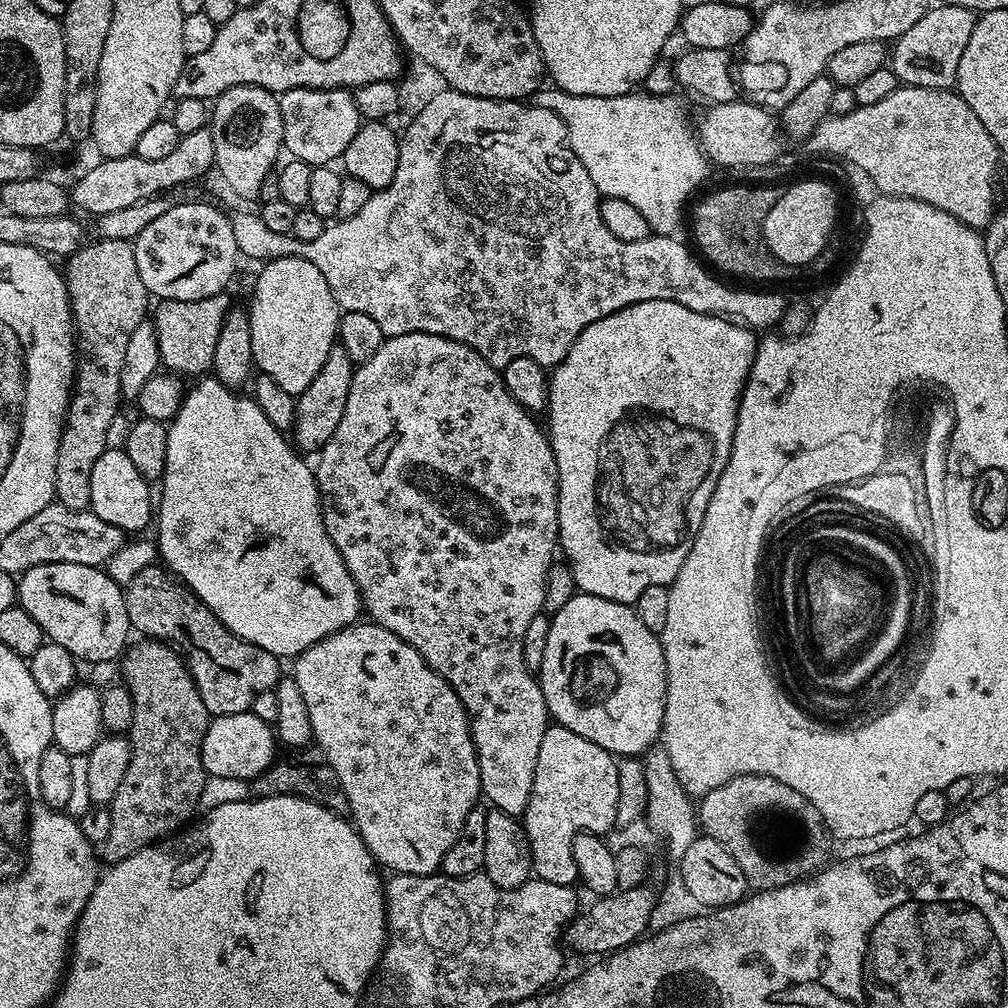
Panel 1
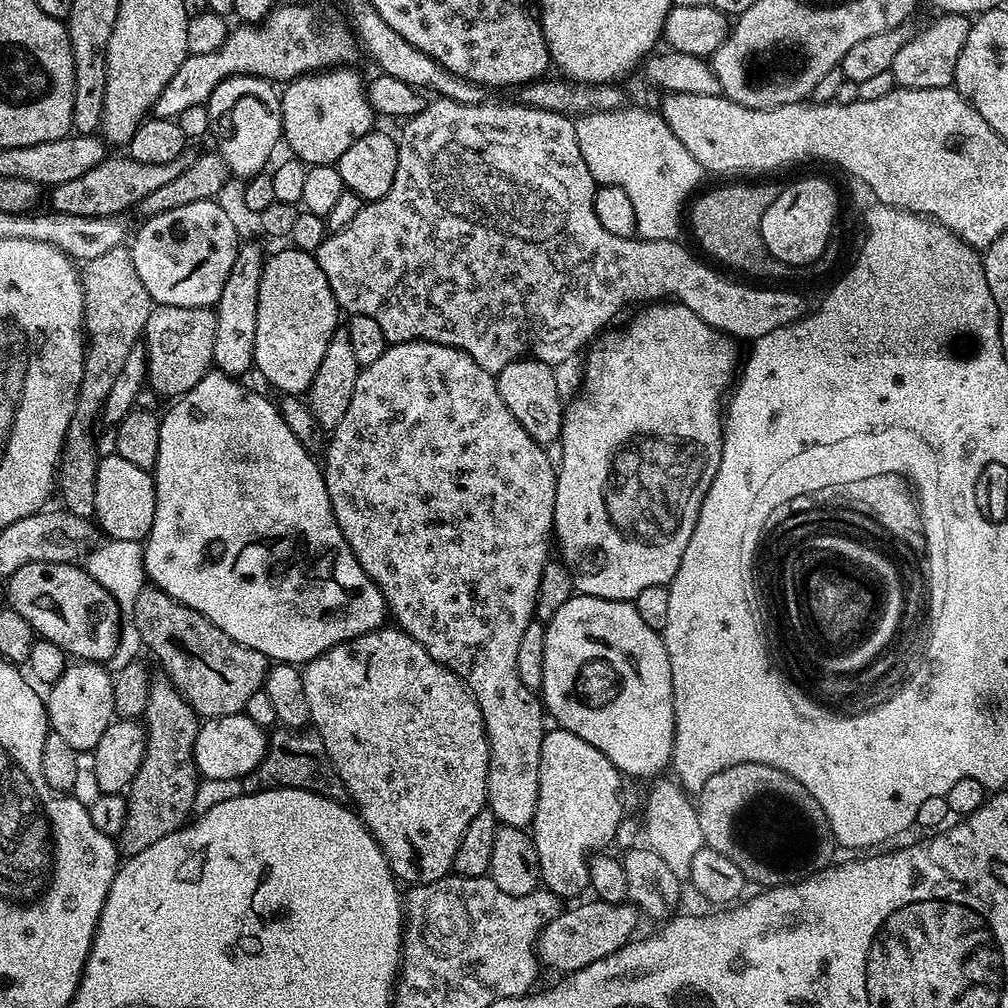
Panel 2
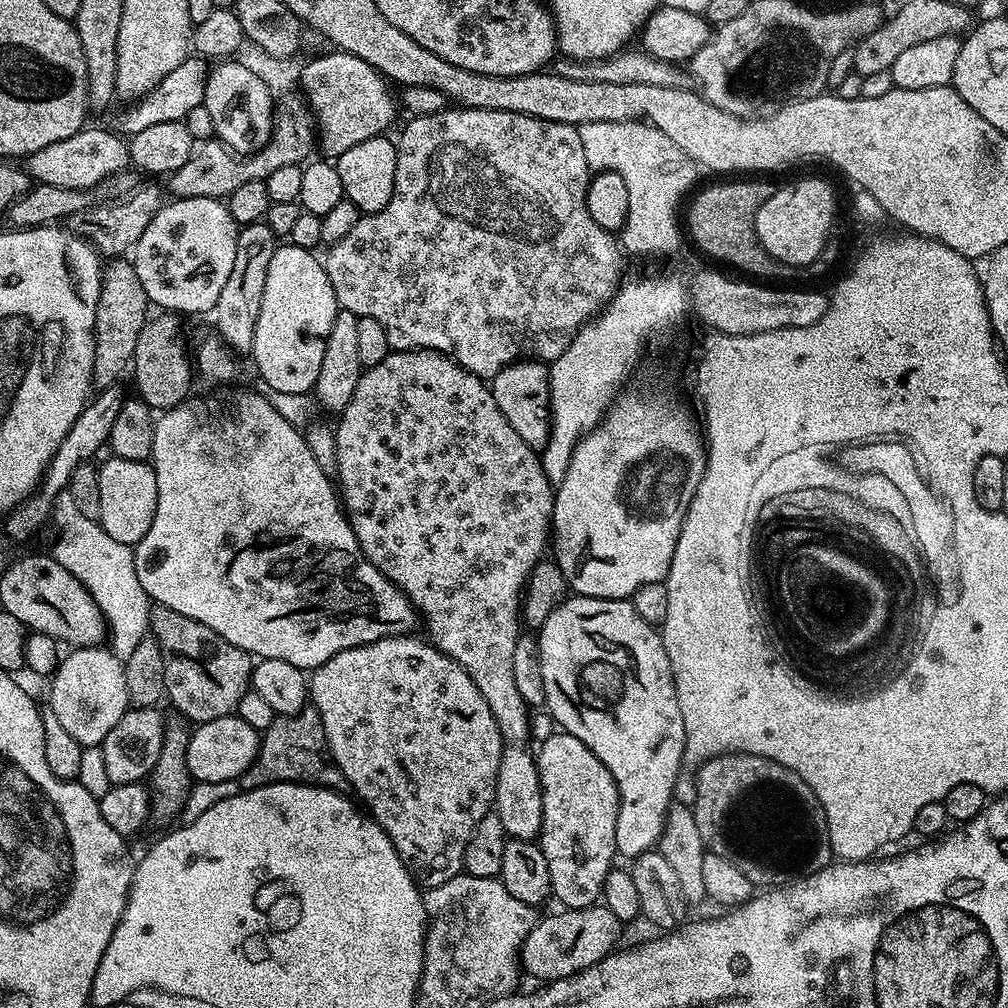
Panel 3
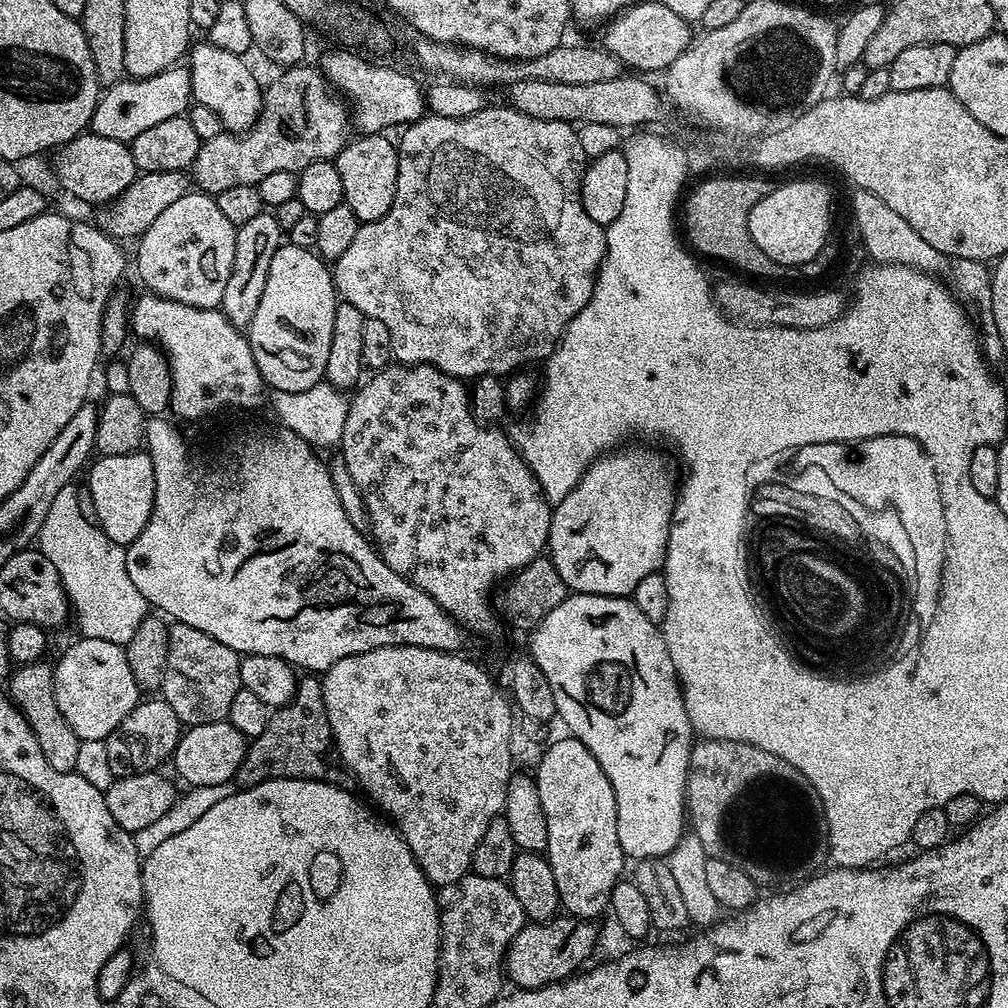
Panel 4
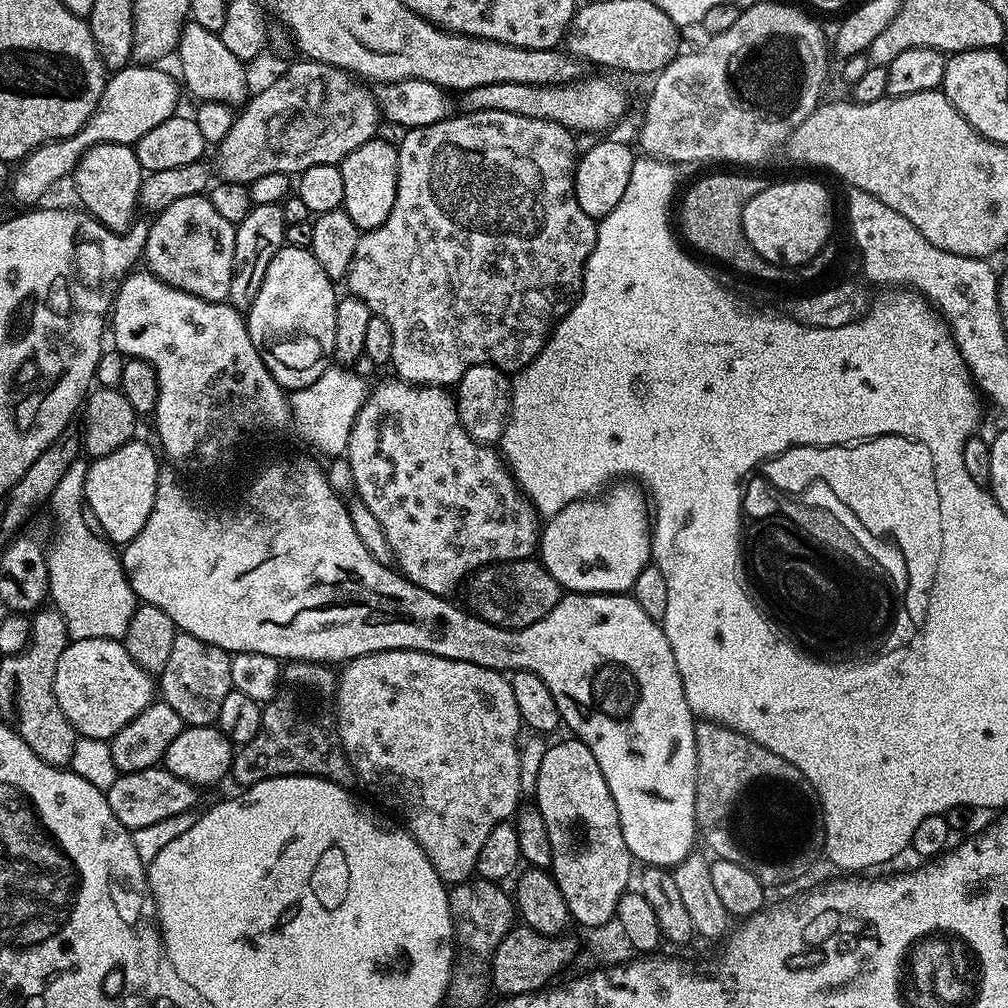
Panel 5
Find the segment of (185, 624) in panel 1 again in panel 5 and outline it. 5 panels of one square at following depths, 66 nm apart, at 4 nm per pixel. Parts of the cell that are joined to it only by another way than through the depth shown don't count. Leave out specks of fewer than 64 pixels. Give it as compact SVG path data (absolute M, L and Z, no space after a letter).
M177 633L170 659L158 676L158 690L163 703L173 706L189 727L211 727L221 712L226 695L233 691L229 653L202 642L193 635Z

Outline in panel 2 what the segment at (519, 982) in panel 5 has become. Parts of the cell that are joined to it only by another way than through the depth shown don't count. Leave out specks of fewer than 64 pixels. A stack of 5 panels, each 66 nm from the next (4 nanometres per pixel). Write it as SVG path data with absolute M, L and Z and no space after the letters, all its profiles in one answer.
M593 899L592 904L580 904L577 908L565 907L540 931L536 940L536 954L541 965L544 964L556 974L577 972L606 954L614 954L635 935L638 916L631 903L606 904L603 900Z

